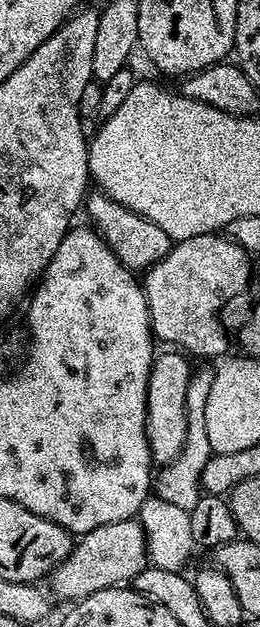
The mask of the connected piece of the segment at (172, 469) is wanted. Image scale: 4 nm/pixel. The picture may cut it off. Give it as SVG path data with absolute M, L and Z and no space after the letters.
M206 368L193 371L192 381L186 390L186 418L188 429L186 430L186 442L182 450L173 458L169 464L163 465L154 476L154 495L162 498L162 502L170 502L181 510L191 512L192 507L200 501L202 489L200 486L200 475L206 470L206 462L214 455L210 441L206 438L205 407L206 398L209 397L213 369Z

